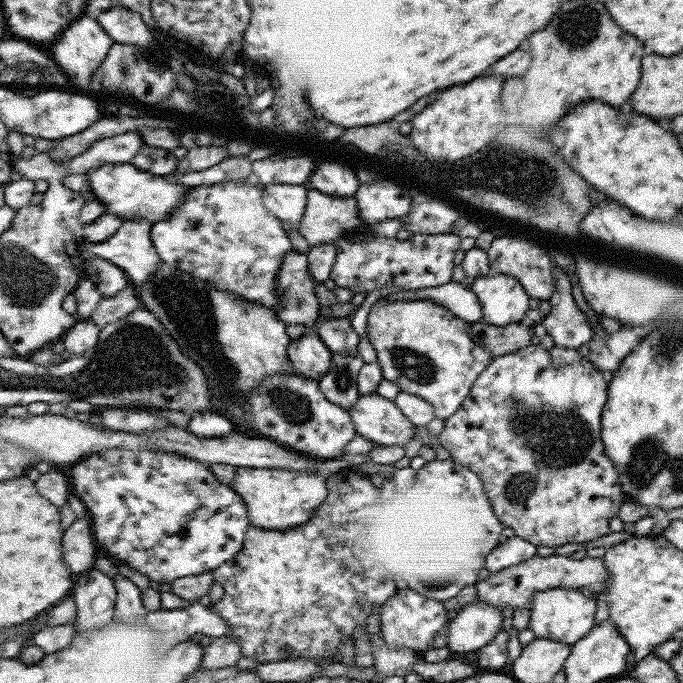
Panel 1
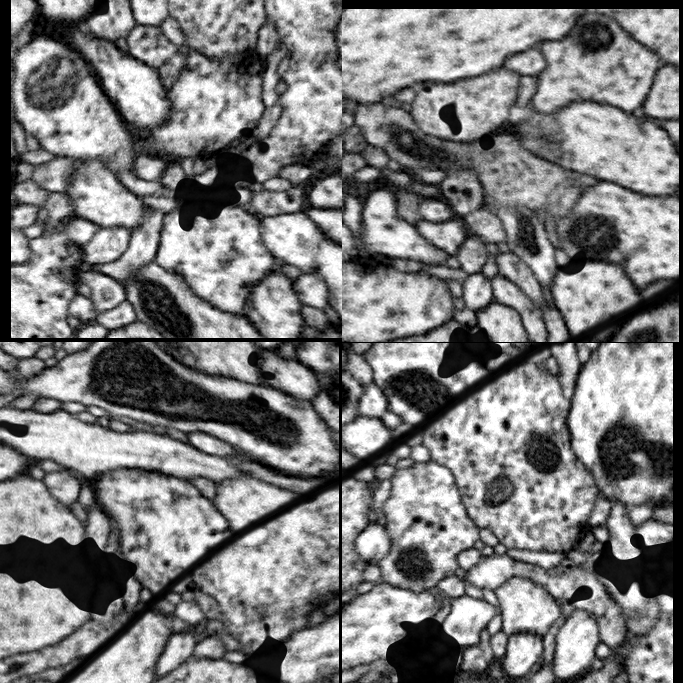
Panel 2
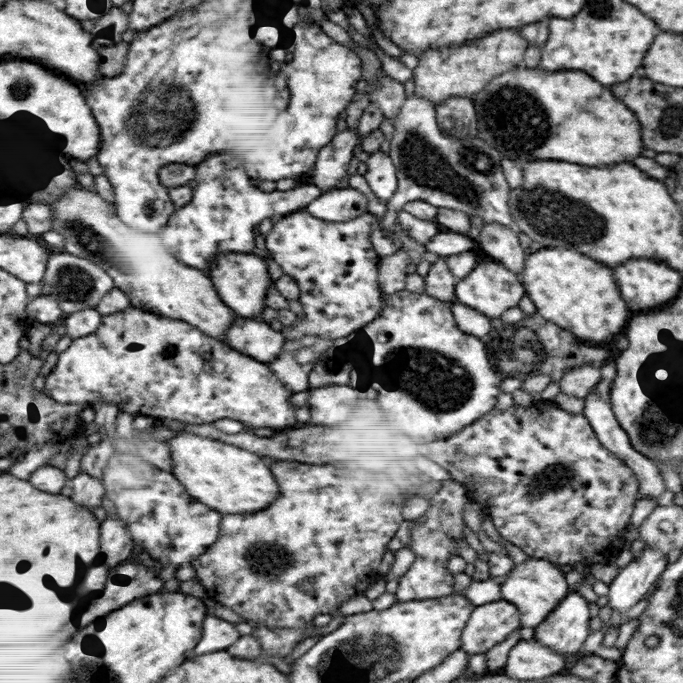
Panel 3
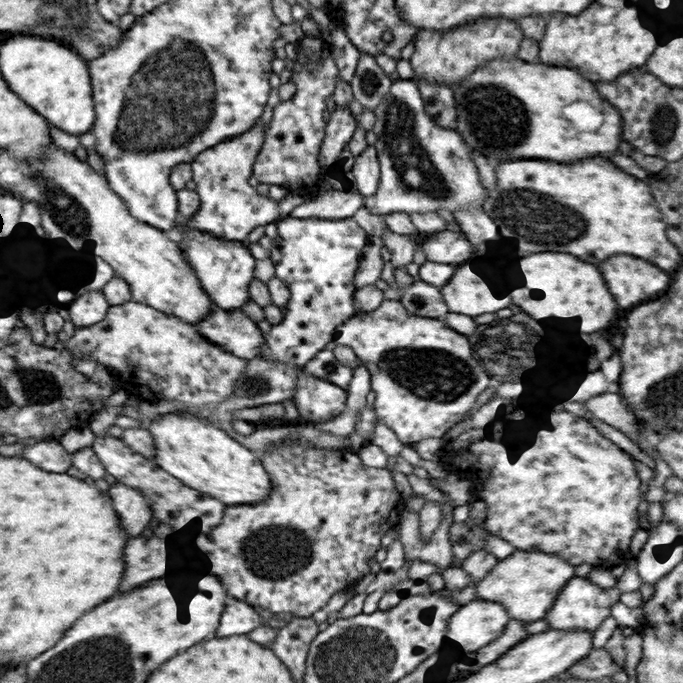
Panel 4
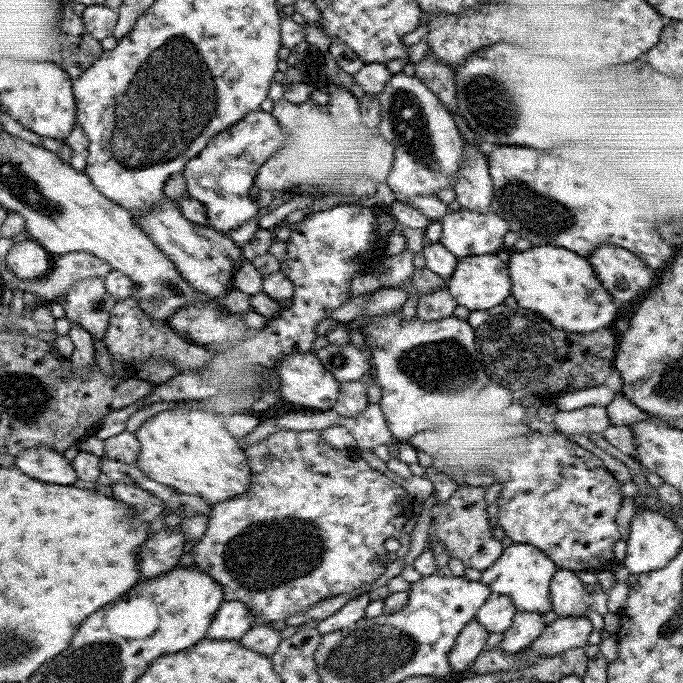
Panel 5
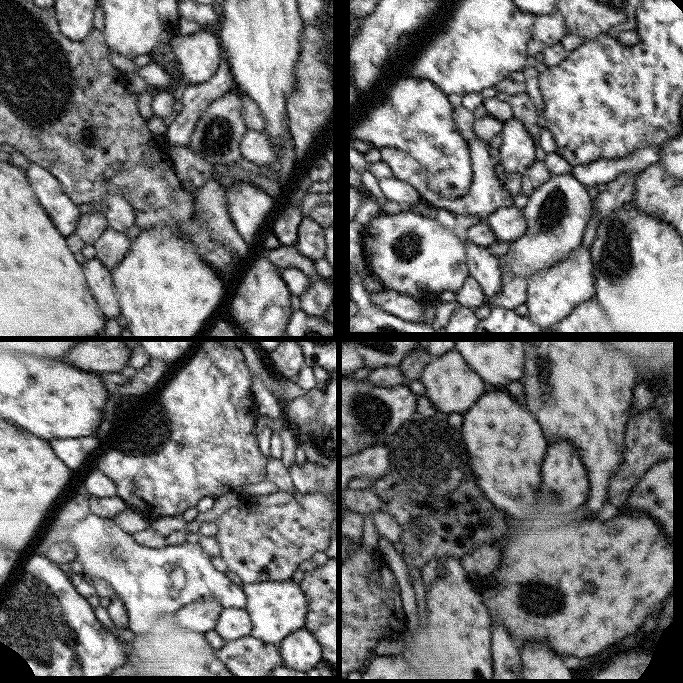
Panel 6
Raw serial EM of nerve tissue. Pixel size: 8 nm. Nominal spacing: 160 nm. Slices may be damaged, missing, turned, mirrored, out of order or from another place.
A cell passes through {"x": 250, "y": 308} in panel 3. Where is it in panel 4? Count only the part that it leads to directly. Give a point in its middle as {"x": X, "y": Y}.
{"x": 226, "y": 270}

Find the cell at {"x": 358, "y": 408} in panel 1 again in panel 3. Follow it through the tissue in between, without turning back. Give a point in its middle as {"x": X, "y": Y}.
{"x": 330, "y": 406}

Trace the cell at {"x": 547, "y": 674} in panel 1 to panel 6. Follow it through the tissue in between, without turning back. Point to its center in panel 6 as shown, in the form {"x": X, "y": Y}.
{"x": 300, "y": 650}

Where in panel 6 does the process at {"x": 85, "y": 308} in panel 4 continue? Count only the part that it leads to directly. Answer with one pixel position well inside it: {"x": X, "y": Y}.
{"x": 216, "y": 141}

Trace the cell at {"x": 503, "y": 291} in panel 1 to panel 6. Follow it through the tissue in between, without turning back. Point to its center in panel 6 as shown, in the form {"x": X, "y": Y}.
{"x": 451, "y": 386}

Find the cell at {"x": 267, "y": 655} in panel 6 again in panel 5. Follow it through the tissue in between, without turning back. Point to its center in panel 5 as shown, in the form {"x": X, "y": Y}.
{"x": 529, "y": 626}

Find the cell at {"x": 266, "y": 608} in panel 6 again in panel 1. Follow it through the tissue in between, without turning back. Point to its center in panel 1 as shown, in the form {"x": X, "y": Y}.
{"x": 561, "y": 615}

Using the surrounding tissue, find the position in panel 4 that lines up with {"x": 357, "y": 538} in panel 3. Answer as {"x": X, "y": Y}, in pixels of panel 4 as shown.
{"x": 350, "y": 539}

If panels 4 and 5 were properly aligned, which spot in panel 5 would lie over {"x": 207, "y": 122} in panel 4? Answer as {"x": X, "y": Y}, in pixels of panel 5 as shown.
{"x": 201, "y": 129}

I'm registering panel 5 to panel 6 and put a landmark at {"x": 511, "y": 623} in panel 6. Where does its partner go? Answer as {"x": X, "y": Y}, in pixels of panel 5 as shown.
{"x": 681, "y": 398}

